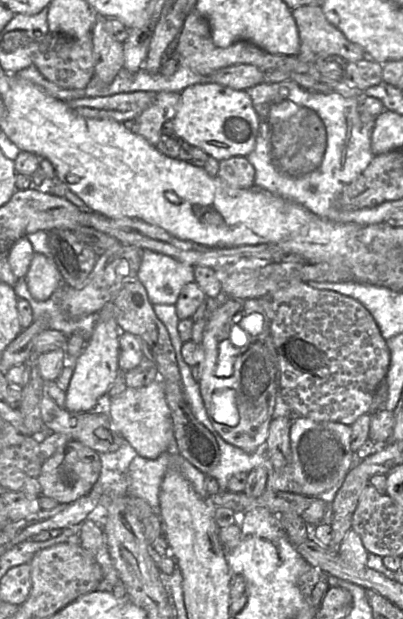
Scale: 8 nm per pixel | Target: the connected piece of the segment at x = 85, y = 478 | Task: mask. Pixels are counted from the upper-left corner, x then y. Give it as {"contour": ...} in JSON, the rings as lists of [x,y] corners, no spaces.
{"contour":[[[68,440],[50,458],[42,462],[39,483],[41,496],[52,498],[59,504],[77,500],[86,495],[99,479],[102,469],[100,454],[76,440]]]}

